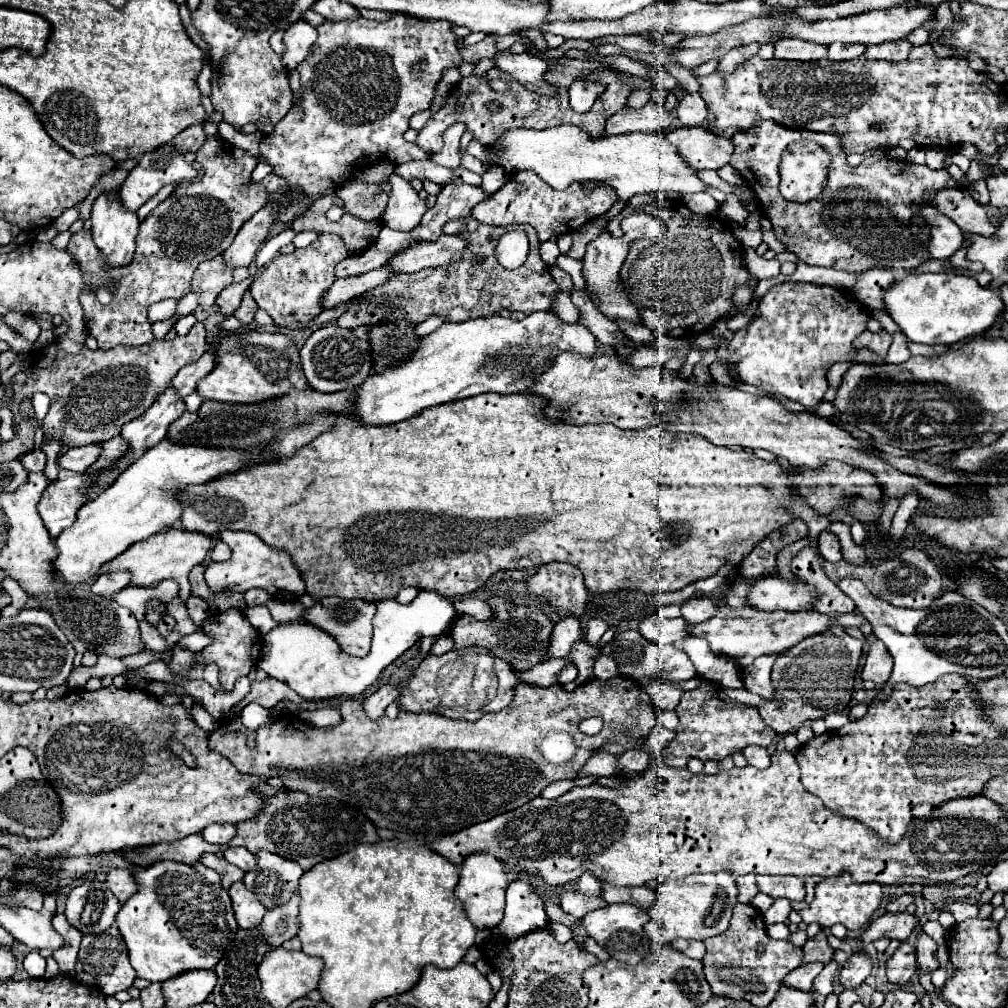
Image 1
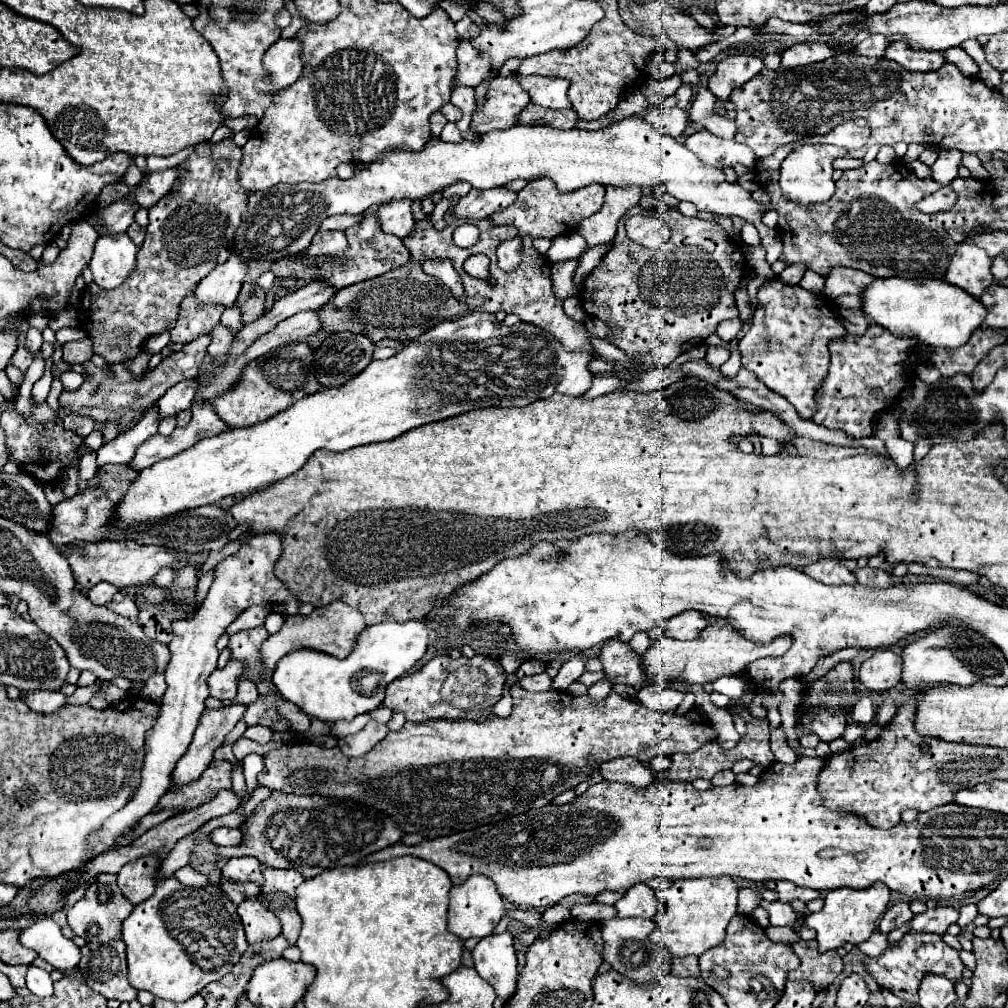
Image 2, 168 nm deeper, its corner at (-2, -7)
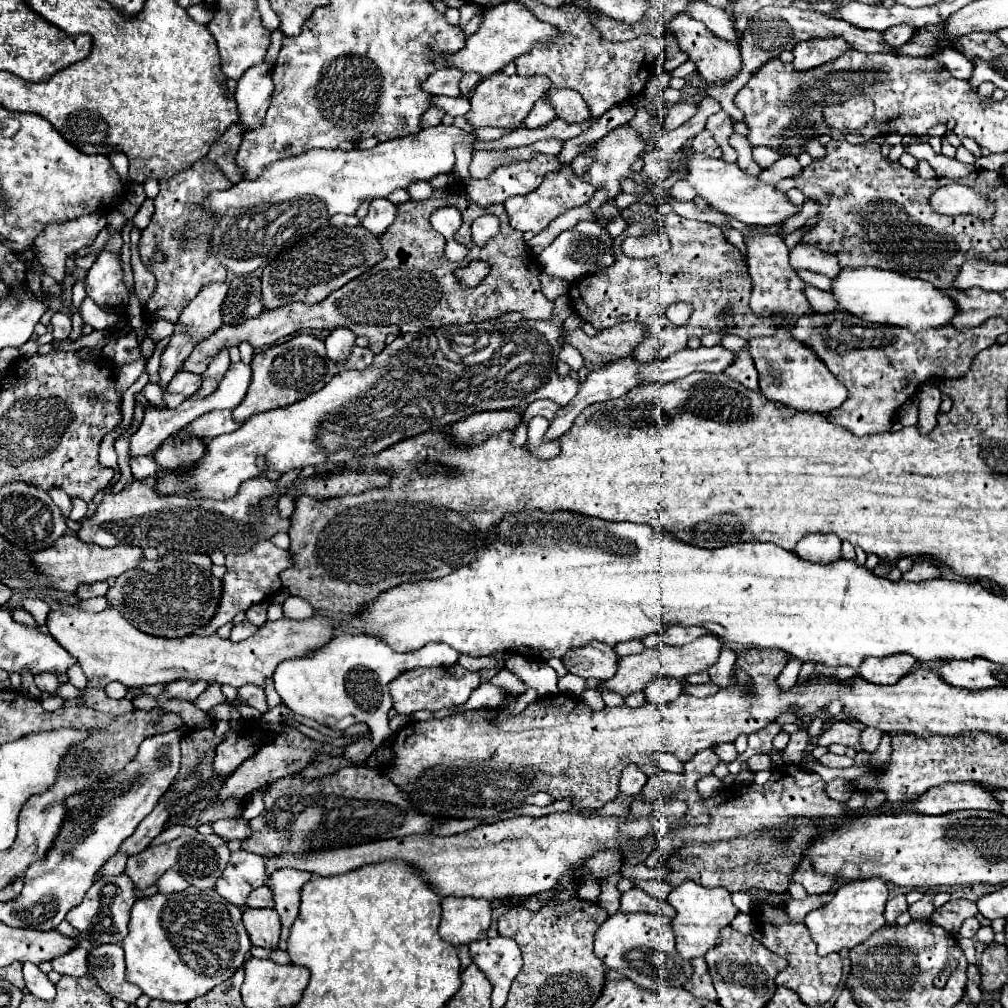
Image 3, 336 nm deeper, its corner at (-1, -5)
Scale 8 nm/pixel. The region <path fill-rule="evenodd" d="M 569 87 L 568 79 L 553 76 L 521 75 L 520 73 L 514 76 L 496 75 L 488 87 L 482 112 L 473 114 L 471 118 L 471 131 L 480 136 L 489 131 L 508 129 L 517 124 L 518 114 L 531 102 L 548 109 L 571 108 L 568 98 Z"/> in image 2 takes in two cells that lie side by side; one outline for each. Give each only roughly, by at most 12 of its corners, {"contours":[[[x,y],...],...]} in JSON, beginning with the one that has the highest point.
{"contours":[[[543,75],[513,77],[532,103],[571,108],[568,79]],[[513,76],[492,79],[471,131],[482,135],[517,124],[531,103]]]}

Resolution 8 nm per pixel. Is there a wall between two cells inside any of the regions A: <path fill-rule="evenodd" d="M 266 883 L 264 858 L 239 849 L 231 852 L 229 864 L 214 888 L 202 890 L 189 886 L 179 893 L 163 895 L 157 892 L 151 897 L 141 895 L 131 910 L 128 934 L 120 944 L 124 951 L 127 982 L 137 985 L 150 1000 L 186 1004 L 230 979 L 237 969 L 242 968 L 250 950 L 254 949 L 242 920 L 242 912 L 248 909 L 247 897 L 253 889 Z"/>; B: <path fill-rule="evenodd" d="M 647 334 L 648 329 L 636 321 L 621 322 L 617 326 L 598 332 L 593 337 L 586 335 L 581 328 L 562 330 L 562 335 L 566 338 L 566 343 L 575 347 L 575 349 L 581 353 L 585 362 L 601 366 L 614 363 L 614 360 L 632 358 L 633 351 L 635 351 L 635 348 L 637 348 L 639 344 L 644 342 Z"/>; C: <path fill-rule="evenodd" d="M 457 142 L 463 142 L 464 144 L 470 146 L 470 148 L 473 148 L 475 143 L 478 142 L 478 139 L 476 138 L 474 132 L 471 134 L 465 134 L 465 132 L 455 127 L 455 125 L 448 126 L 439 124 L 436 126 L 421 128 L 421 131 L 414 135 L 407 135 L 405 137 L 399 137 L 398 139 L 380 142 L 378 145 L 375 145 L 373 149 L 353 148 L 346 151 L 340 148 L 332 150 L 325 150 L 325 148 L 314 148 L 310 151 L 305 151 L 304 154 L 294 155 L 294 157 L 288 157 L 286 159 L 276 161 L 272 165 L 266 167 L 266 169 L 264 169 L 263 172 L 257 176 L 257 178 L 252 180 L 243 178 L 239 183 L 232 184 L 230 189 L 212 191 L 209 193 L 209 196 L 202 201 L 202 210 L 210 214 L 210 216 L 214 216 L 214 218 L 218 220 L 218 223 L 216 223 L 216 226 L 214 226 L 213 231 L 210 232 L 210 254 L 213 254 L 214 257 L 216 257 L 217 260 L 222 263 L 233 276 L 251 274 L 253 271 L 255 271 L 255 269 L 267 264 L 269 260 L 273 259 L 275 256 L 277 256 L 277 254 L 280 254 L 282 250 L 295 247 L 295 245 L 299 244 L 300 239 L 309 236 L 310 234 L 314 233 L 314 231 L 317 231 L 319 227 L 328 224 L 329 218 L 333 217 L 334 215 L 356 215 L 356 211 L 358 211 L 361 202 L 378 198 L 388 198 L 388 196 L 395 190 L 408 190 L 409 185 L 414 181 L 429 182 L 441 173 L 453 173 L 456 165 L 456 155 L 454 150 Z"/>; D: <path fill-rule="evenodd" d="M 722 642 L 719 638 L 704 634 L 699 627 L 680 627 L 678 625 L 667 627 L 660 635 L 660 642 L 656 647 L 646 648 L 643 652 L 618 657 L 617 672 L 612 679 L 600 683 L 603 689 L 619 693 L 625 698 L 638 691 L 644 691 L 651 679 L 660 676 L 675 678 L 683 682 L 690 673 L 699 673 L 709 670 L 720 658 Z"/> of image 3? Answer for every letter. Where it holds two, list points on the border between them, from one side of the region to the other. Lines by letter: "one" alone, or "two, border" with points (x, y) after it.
A: two, border (214, 887), (222, 897), (235, 905), (241, 912)
B: one
C: one
D: two, border (703, 633), (701, 636), (685, 644), (669, 645), (662, 641), (660, 642)

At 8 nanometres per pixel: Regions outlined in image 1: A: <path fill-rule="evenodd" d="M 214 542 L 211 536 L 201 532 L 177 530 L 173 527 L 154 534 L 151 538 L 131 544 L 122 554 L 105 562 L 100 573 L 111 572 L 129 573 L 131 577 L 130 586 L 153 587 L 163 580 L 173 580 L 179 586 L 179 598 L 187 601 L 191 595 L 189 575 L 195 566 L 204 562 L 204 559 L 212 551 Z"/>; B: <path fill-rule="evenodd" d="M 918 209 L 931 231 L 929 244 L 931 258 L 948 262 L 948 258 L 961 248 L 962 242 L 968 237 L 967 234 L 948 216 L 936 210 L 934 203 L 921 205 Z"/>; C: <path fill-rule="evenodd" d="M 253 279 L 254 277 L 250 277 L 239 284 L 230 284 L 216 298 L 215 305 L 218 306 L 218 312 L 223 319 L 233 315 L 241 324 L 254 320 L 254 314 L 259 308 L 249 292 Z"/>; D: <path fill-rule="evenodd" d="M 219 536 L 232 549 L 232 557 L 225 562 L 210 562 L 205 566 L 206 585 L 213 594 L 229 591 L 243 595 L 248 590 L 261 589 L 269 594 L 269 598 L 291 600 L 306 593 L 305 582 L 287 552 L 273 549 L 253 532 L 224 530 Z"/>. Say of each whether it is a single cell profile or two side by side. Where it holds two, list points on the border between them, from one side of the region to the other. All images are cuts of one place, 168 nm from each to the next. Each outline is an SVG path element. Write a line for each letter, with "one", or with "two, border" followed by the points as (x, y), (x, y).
A: one
B: one
C: two, border (248, 290), (243, 293), (241, 301), (233, 314)
D: one

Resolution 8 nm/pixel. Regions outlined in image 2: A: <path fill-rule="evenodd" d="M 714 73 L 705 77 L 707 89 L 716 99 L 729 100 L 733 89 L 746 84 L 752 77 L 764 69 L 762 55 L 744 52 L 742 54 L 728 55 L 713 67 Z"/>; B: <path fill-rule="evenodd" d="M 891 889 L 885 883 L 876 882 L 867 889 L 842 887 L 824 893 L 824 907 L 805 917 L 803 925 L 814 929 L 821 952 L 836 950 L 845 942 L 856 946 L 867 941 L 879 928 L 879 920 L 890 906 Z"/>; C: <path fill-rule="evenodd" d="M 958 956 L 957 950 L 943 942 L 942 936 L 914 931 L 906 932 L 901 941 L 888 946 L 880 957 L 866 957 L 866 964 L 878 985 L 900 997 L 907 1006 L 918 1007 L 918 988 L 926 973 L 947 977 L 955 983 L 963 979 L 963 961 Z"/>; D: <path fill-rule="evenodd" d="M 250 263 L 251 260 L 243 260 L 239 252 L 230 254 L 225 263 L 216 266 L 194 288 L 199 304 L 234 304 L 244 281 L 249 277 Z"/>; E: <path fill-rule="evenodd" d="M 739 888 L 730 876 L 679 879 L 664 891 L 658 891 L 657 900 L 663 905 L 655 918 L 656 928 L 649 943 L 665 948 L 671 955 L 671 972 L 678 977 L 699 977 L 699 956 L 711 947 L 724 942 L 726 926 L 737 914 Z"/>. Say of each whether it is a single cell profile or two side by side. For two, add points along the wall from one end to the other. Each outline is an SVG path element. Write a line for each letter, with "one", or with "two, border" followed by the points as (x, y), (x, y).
A: one
B: one
C: one
D: one
E: two, border (698, 957), (689, 954), (671, 958)

